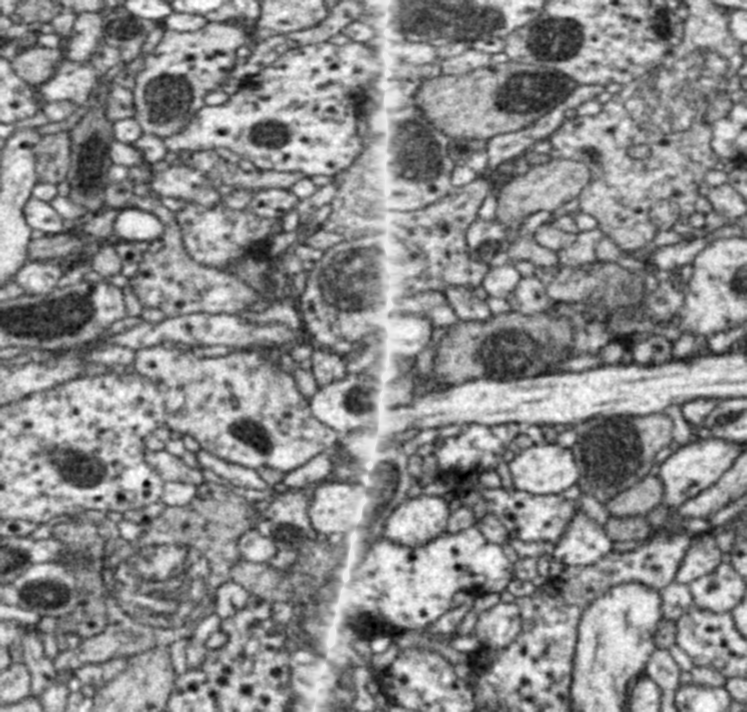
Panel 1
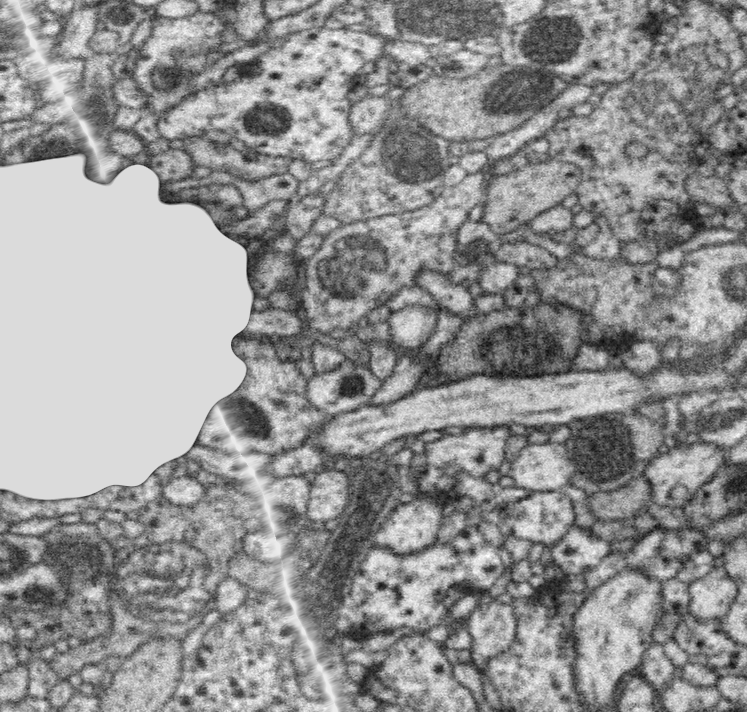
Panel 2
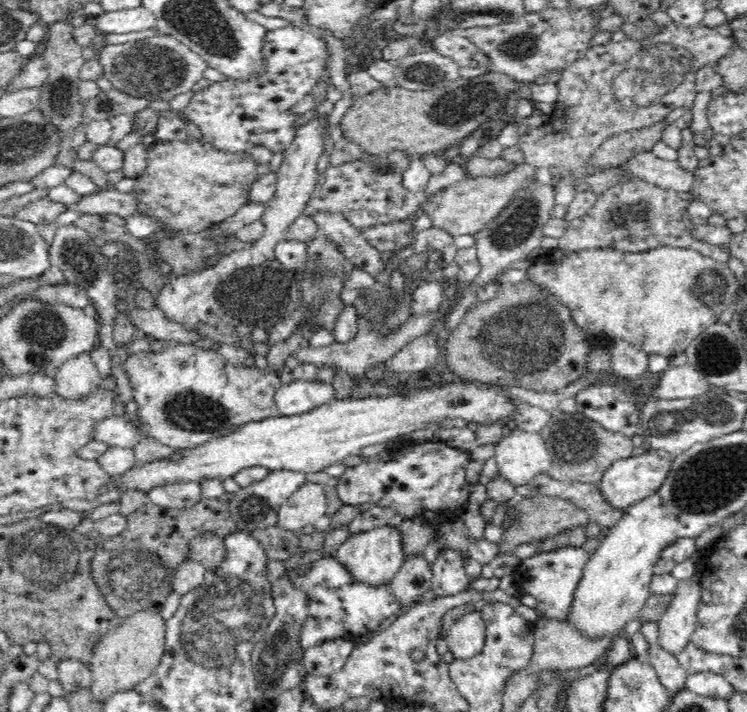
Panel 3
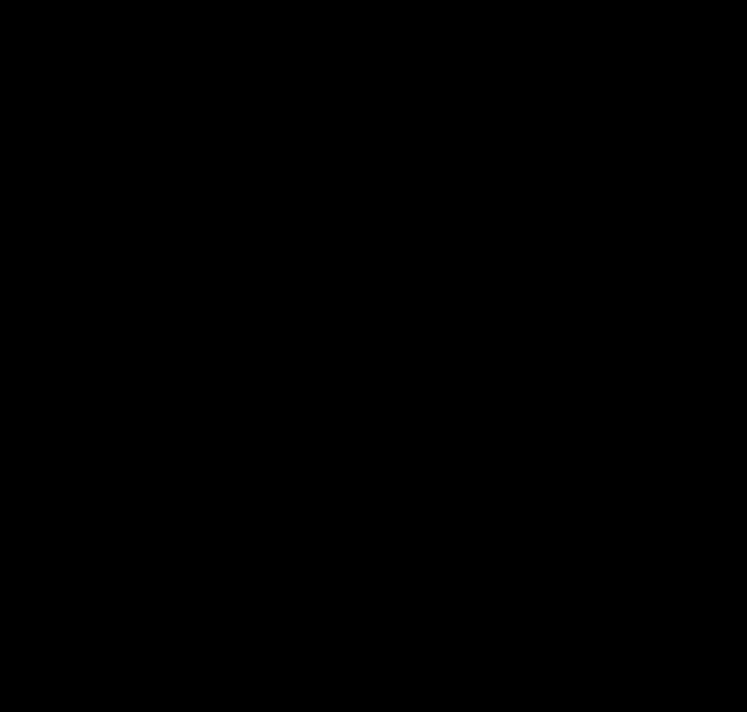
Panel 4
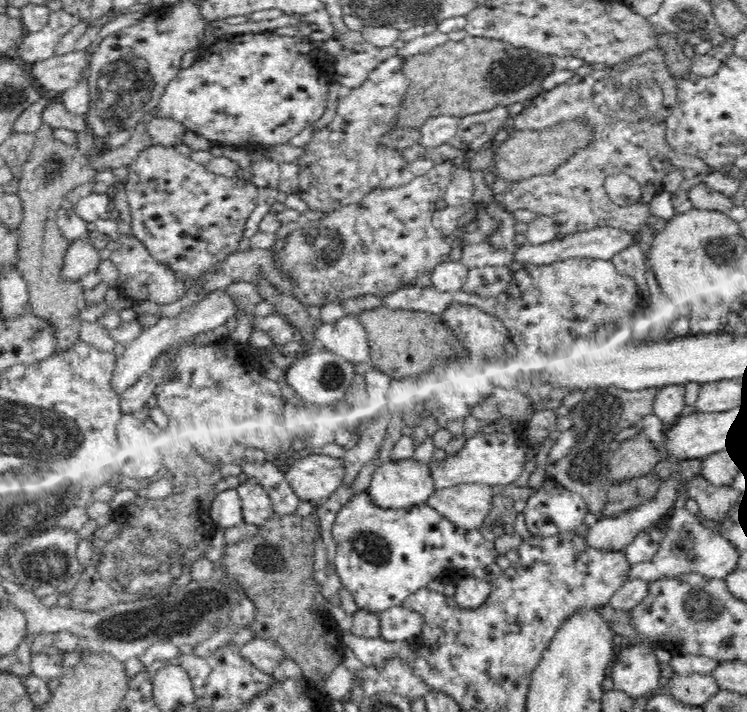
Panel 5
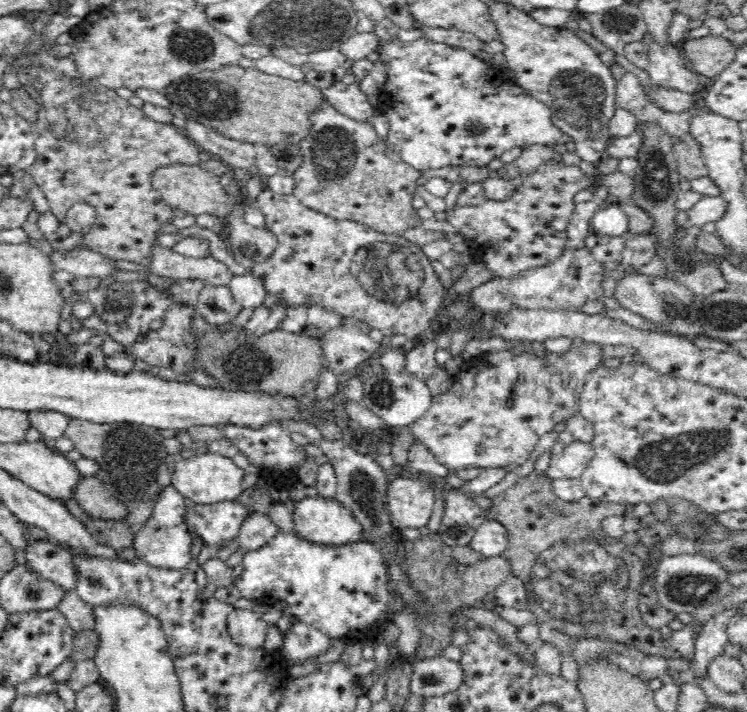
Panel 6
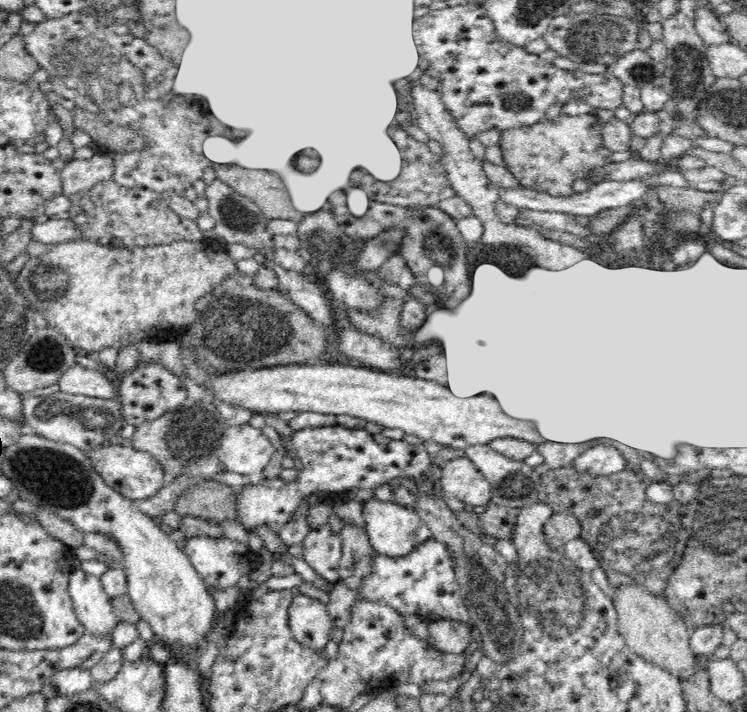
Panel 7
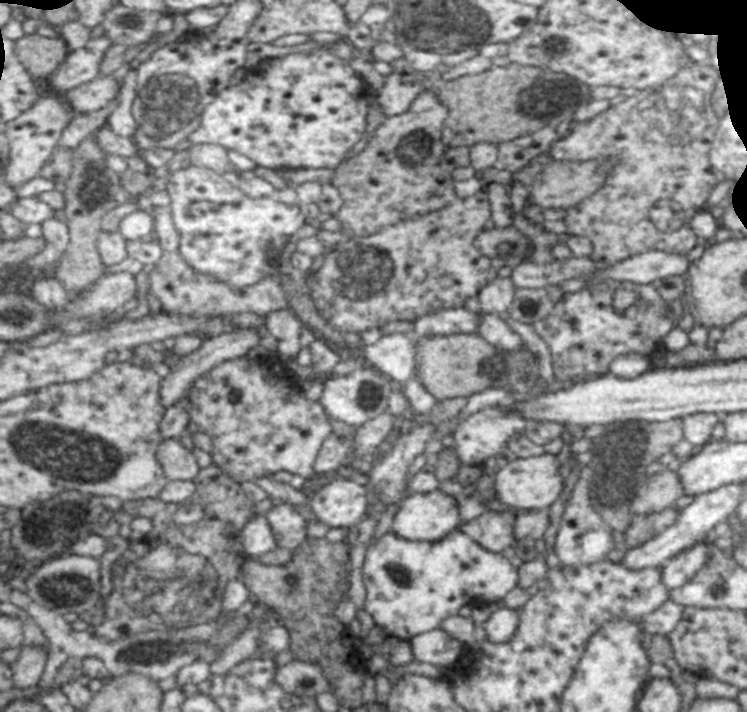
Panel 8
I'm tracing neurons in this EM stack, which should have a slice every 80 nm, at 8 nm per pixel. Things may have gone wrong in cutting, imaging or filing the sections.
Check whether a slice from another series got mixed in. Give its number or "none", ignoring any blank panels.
none

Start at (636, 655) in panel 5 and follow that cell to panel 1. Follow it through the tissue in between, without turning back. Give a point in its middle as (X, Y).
(645, 702)

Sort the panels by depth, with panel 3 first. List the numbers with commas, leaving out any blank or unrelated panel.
3, 7, 2, 1, 6, 8, 5

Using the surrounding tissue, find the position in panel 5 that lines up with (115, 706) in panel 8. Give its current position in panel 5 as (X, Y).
(85, 680)

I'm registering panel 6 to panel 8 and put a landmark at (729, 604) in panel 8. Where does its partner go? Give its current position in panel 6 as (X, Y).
(17, 604)

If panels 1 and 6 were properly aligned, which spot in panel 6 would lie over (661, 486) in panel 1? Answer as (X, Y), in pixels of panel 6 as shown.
(86, 493)

